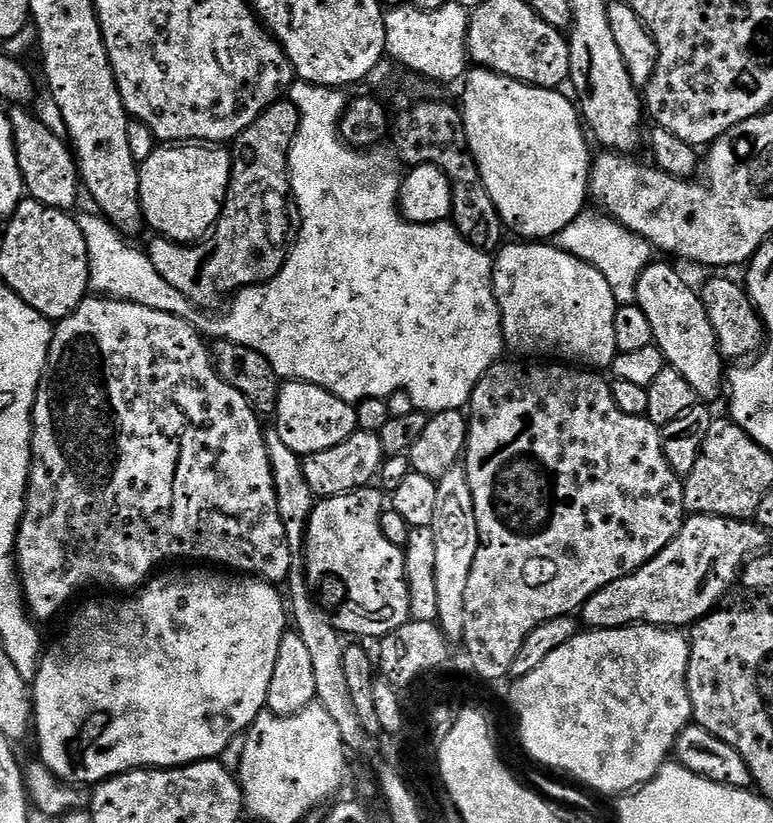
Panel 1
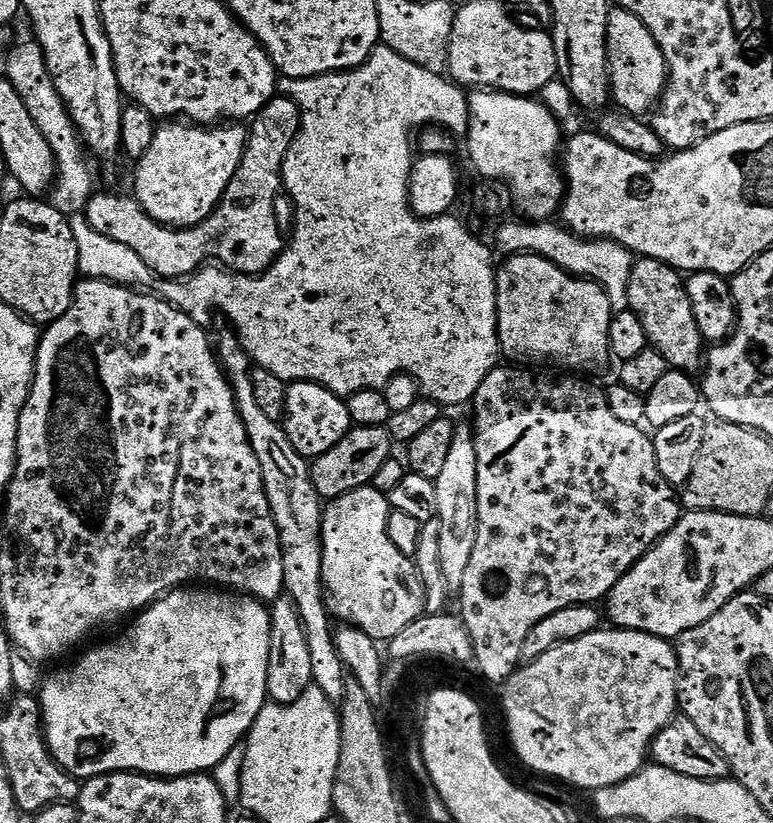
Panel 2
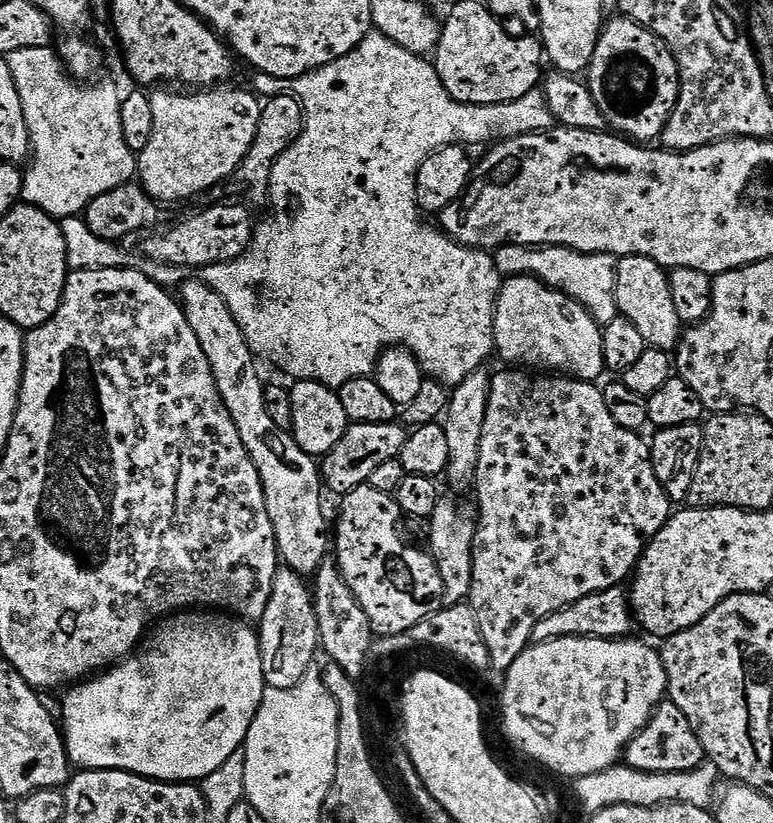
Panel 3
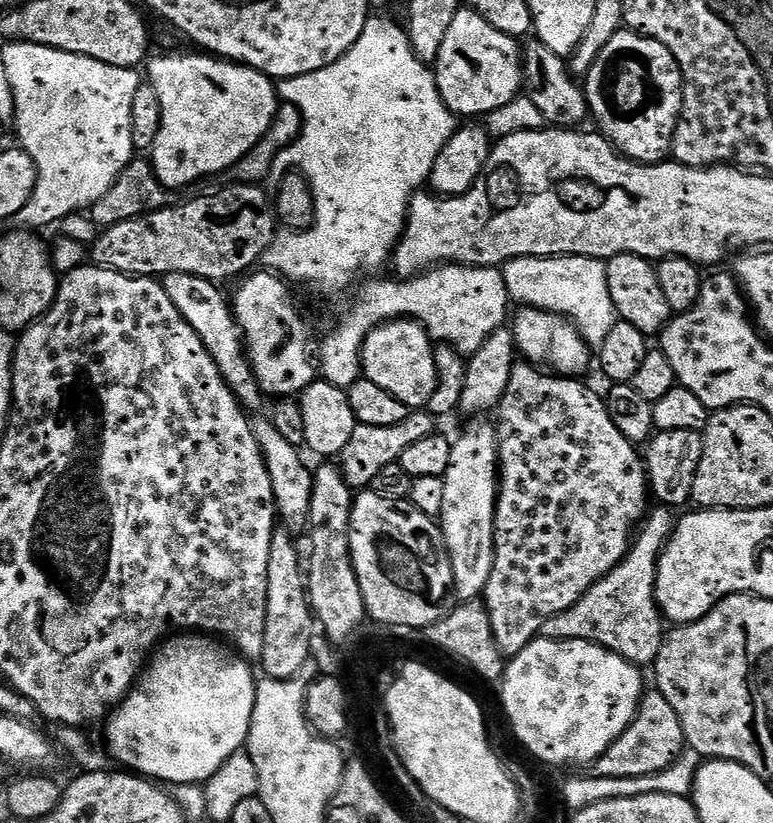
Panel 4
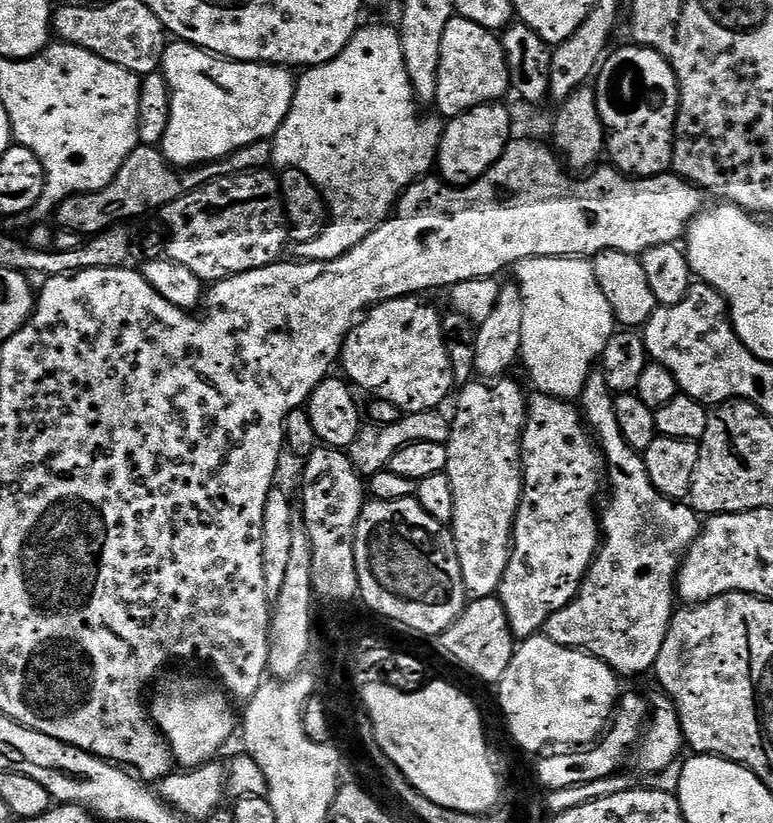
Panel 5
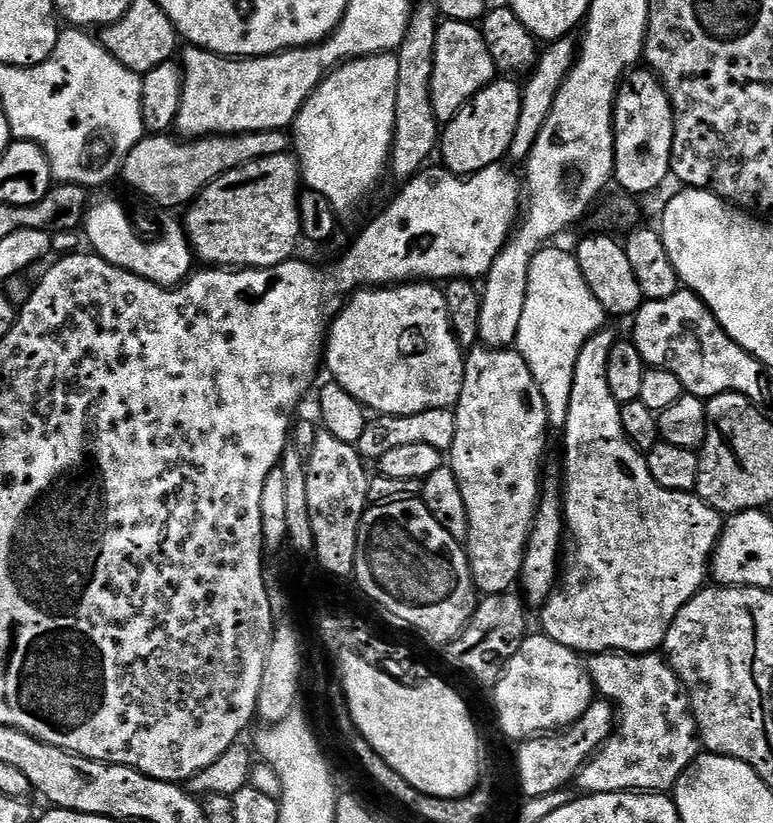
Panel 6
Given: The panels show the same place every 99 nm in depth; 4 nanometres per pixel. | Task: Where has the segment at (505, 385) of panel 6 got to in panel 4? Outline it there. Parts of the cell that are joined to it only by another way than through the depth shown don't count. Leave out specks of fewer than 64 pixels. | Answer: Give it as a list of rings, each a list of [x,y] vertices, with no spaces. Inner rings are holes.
[[[488,418],[467,421],[464,433],[455,437],[450,466],[442,486],[442,510],[438,517],[440,532],[454,572],[455,599],[460,602],[480,600],[484,595],[490,570],[494,566],[494,518],[498,491],[498,465],[500,450],[496,447],[496,426]]]

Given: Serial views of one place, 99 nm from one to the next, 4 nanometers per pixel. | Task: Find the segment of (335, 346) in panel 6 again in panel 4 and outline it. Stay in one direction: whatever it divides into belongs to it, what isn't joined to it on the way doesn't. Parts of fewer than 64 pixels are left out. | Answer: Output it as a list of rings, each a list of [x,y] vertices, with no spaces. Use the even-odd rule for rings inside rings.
[[[390,320],[379,324],[364,339],[360,351],[360,366],[363,379],[382,386],[389,394],[394,394],[410,410],[425,407],[434,394],[436,367],[434,366],[434,341],[416,320]]]

